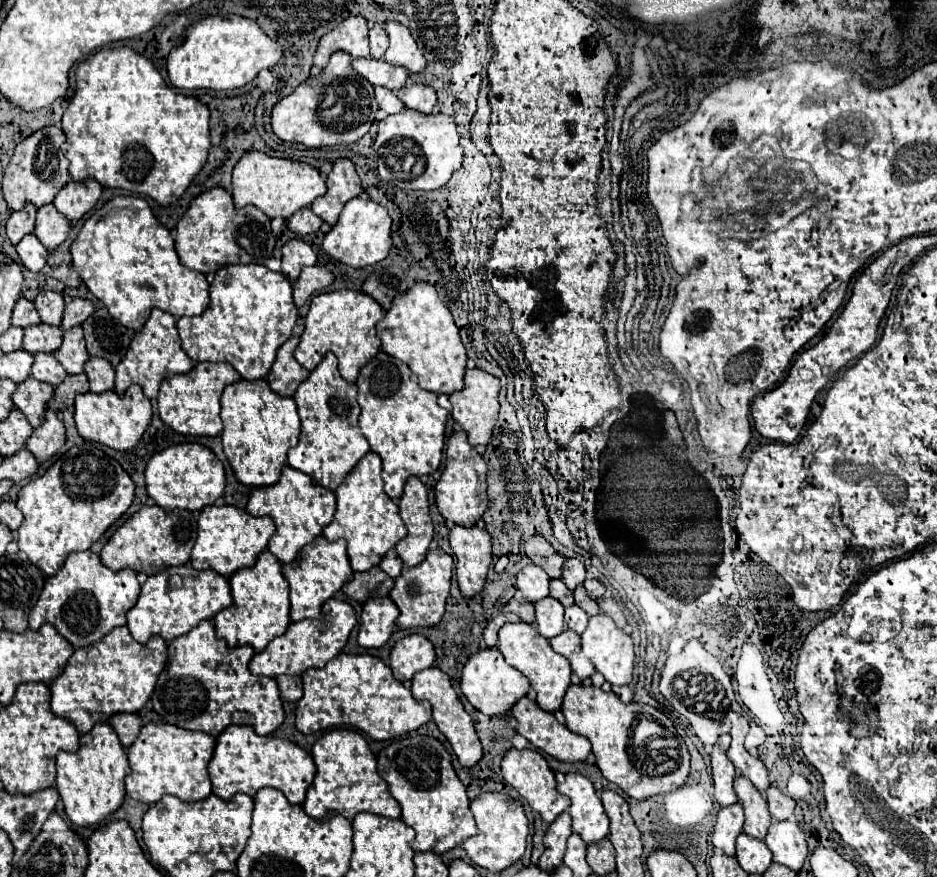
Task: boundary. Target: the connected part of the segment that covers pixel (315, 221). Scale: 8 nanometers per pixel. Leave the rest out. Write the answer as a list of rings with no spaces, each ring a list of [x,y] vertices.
[[[301,208],[297,214],[293,214],[287,220],[287,226],[291,232],[299,234],[299,236],[307,236],[319,230],[319,226],[323,224],[323,220],[319,220],[319,216],[315,216],[309,208]]]

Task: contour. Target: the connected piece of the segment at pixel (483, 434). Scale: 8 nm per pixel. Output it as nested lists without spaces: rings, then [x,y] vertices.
[[[467,368],[463,380],[465,380],[463,390],[457,390],[457,392],[453,392],[449,396],[449,402],[453,406],[451,416],[467,432],[467,438],[469,438],[471,446],[485,446],[489,442],[491,430],[493,430],[495,422],[497,422],[499,380],[495,380],[491,374],[487,374],[485,370],[479,370],[479,368]]]

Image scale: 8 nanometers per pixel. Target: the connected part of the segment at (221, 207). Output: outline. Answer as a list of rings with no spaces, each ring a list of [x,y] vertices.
[[[217,186],[199,196],[195,196],[177,224],[175,248],[183,266],[197,270],[201,274],[217,272],[227,264],[265,264],[275,248],[275,238],[271,234],[271,218],[255,206],[245,206],[241,210],[233,206],[231,194]]]

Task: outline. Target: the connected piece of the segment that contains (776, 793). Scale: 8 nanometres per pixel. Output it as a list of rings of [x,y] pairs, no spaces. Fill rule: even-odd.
[[[769,786],[767,792],[767,804],[769,804],[769,812],[775,820],[791,820],[793,818],[793,810],[795,810],[795,800],[785,796],[779,788]]]

